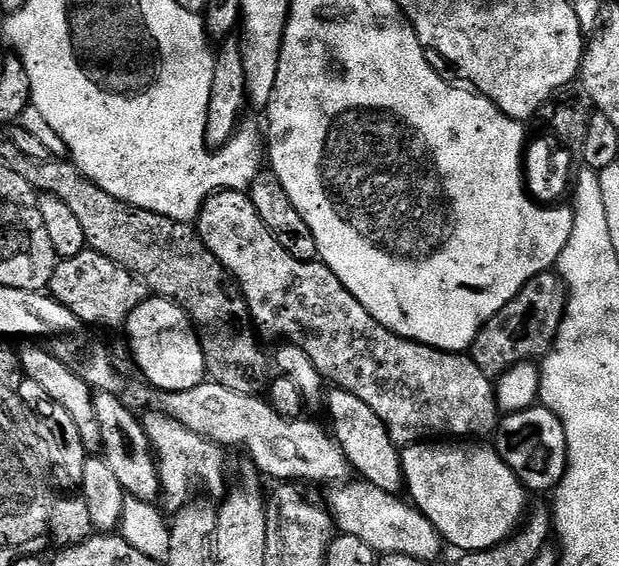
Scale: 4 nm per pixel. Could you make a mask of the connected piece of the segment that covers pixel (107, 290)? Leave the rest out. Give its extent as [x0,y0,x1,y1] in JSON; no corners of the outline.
[48,247,148,329]

